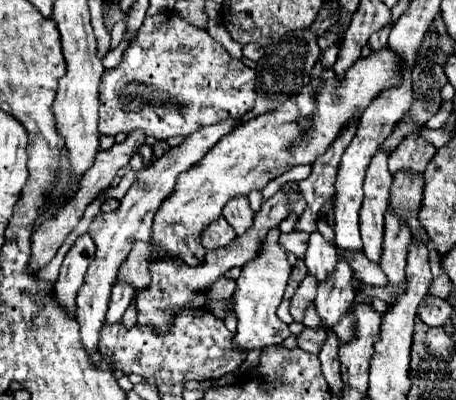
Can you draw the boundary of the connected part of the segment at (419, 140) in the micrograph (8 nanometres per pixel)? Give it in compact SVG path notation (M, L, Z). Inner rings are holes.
M415 128L409 136L403 138L403 142L391 152L389 156L389 172L395 174L397 170L411 170L411 172L423 172L429 160L435 154L435 146L429 144L421 136L421 128Z

